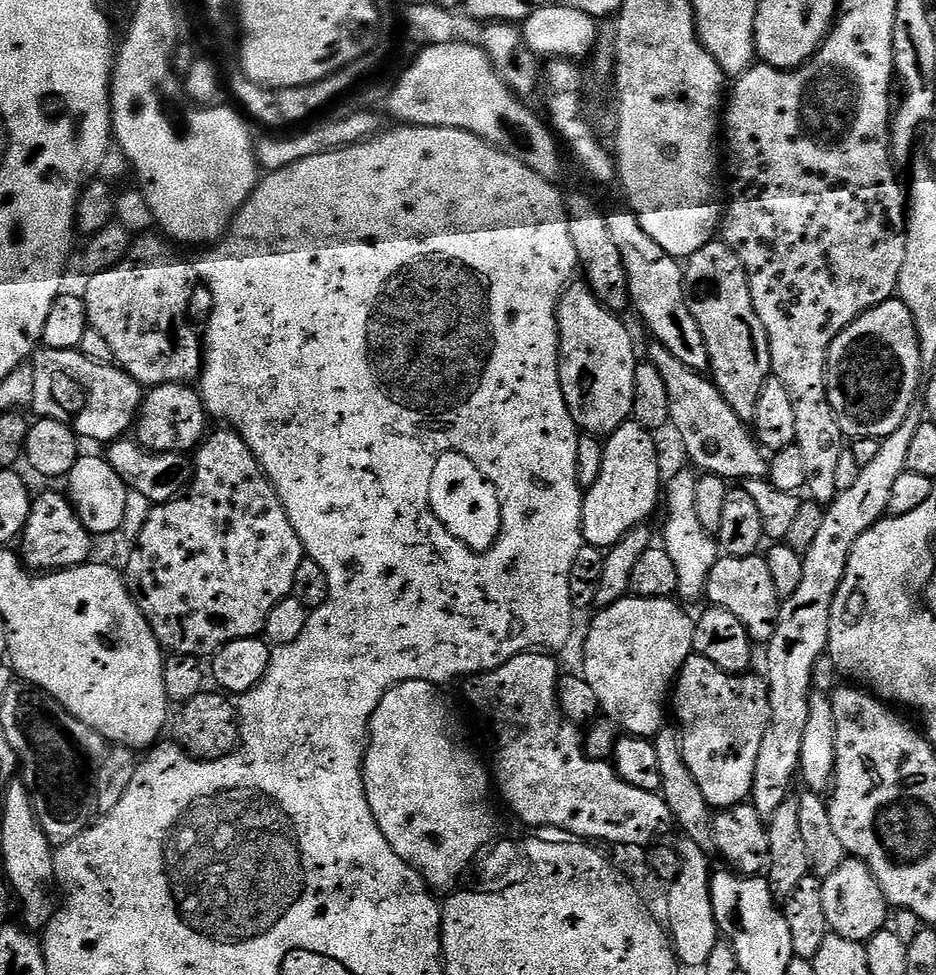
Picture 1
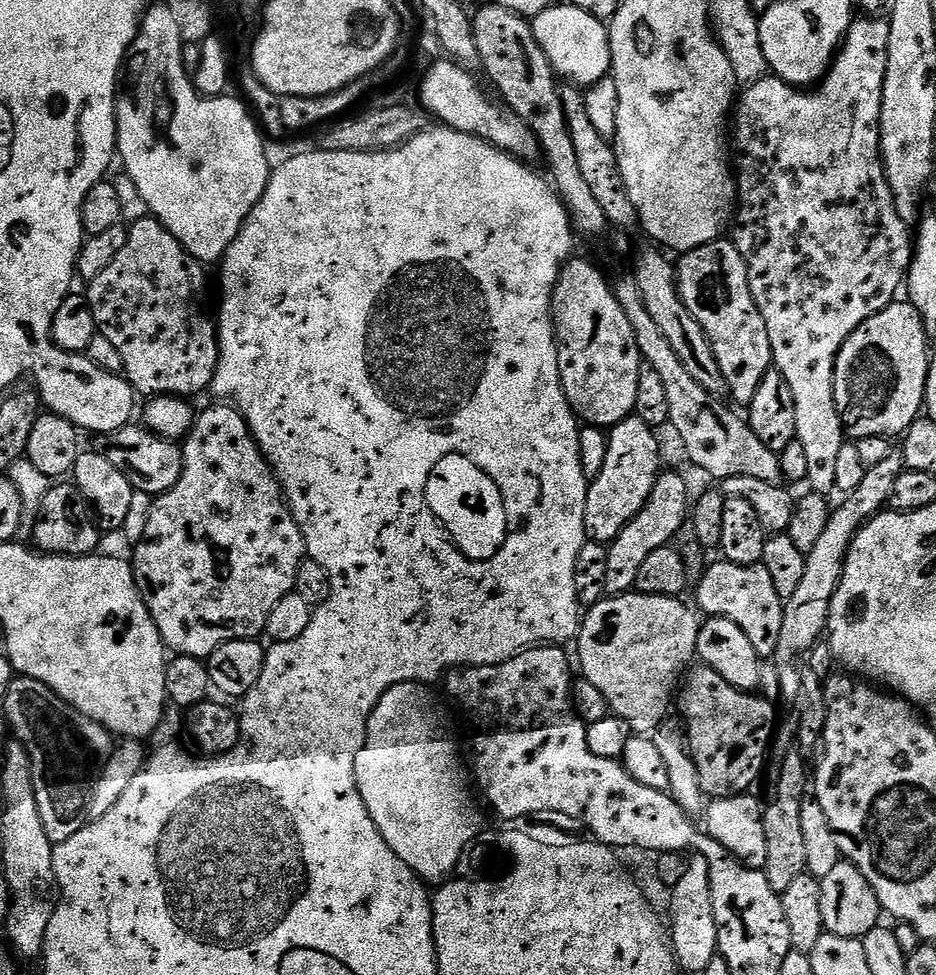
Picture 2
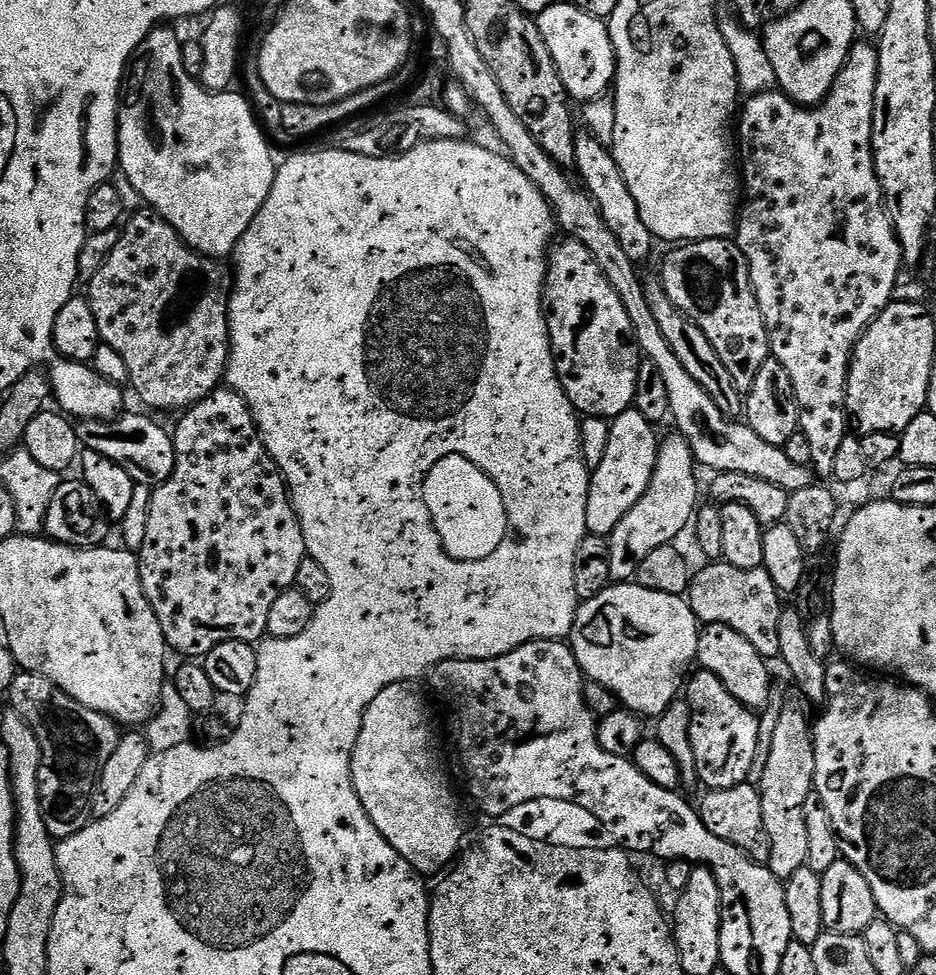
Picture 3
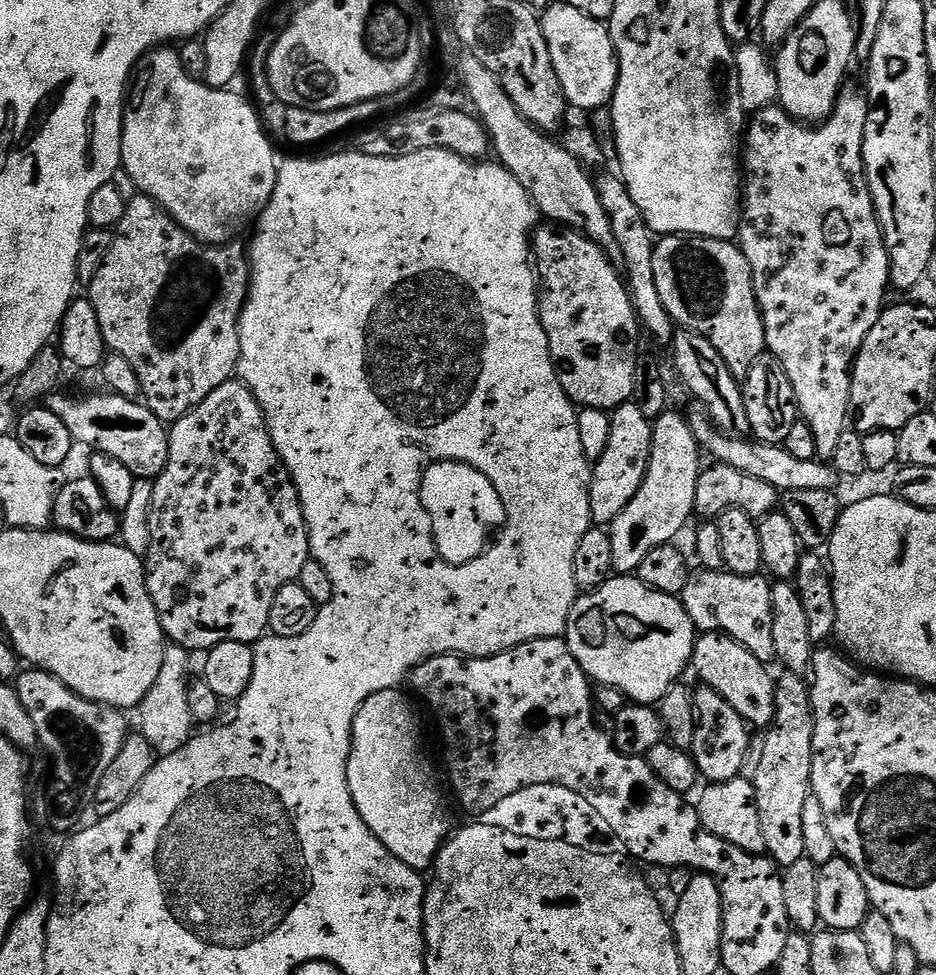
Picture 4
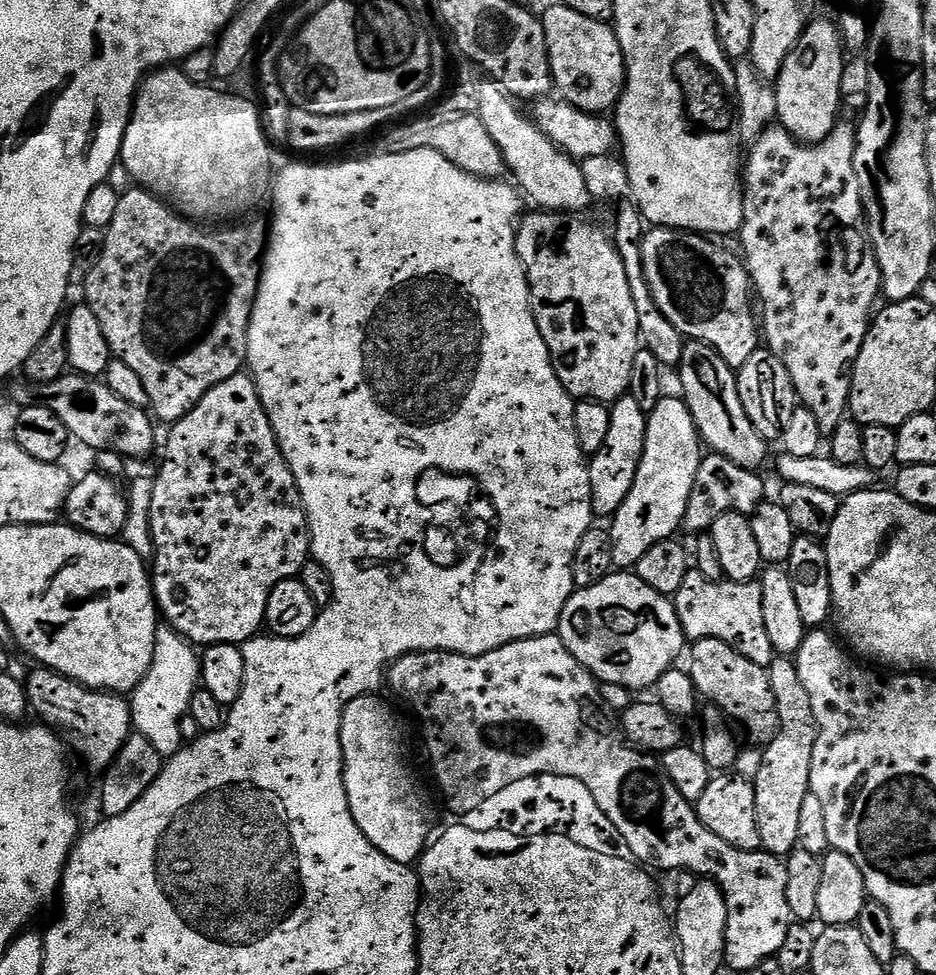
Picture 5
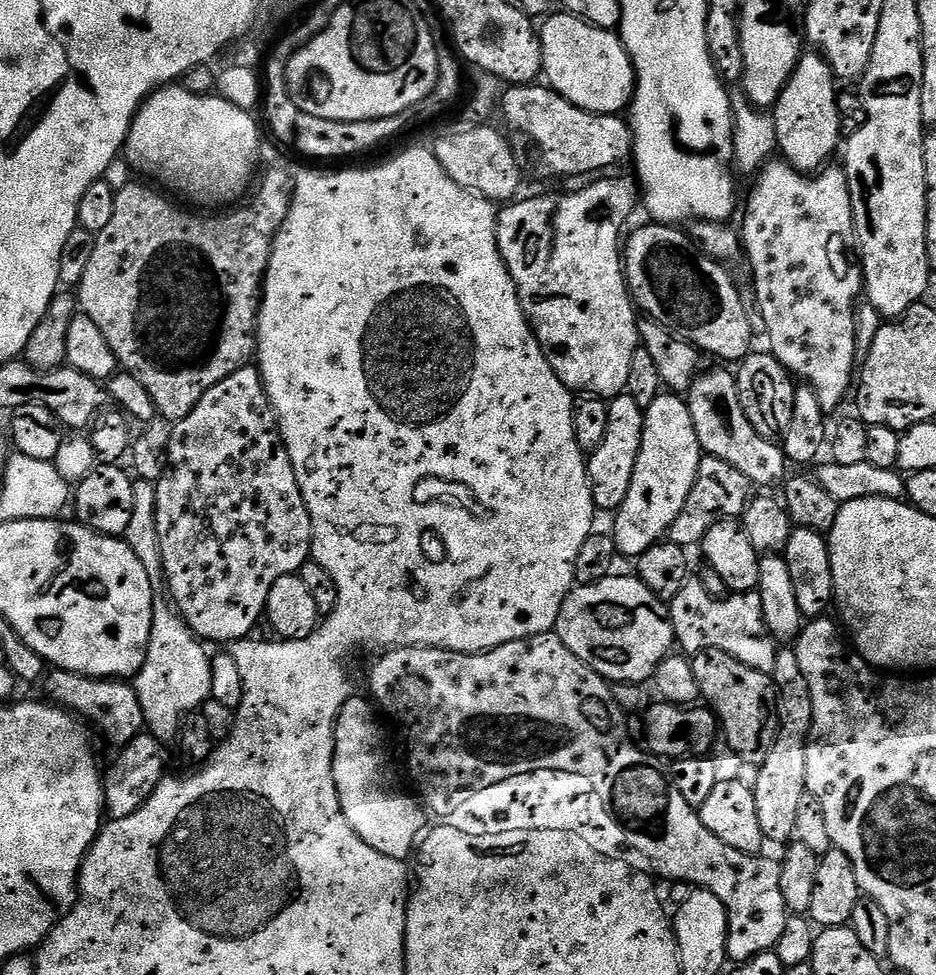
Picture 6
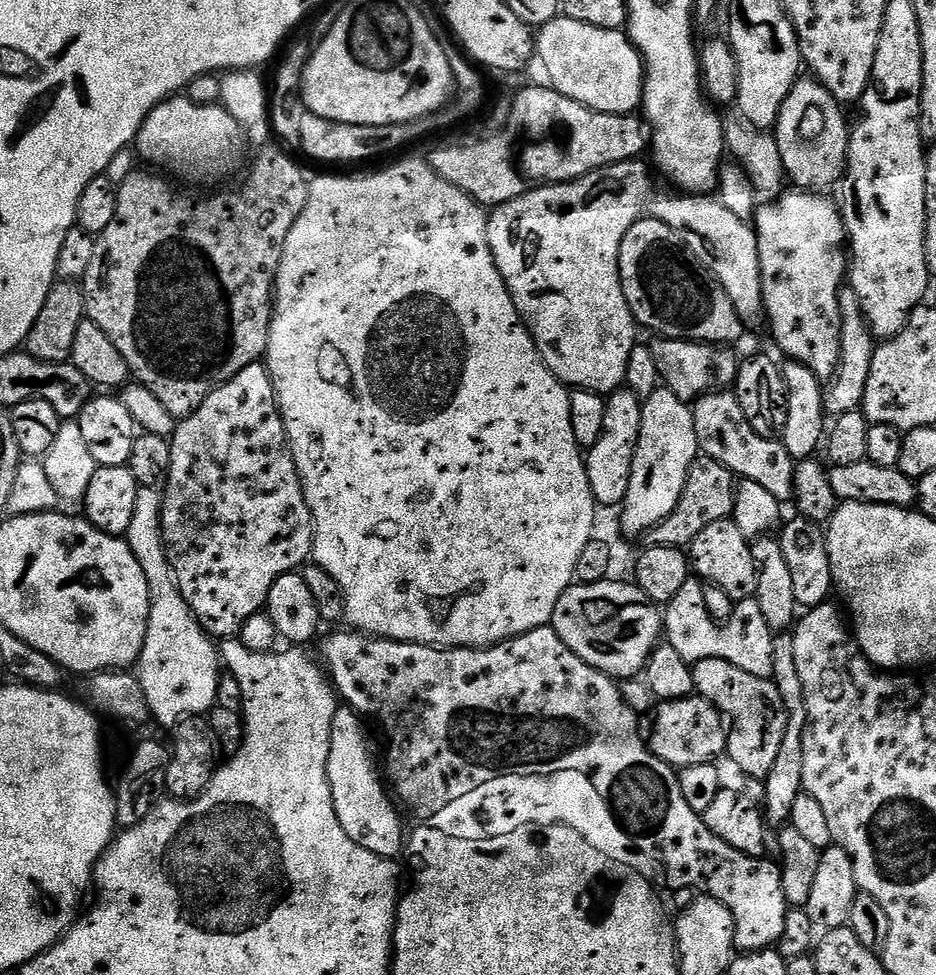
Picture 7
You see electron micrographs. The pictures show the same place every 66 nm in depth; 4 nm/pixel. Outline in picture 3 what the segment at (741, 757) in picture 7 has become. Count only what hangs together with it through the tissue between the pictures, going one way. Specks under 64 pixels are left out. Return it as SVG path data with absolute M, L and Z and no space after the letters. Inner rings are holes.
M705 624L701 627L696 664L703 671L714 674L714 678L718 678L718 682L722 682L722 686L726 686L726 690L730 690L730 694L734 694L734 698L738 698L738 702L742 702L750 709L760 710L760 707L772 694L772 680L768 677L769 661L764 660L762 654L758 654L758 650L754 650L754 646L750 646L750 642L746 642L746 638L742 638L742 634L738 634L738 630L730 630L730 626Z

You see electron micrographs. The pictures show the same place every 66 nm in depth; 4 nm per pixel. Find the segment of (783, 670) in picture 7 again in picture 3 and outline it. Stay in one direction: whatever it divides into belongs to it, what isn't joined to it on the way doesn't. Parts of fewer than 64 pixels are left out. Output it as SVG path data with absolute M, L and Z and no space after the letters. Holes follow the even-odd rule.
M799 699L796 700L790 701L776 716L776 725L770 729L773 741L768 756L762 760L762 767L759 769L760 780L758 779L762 798L762 826L766 826L770 842L767 866L781 882L788 880L790 874L795 874L807 865L808 844L804 807L806 798L813 795L816 782L816 759L812 741L814 724L811 719L808 721L809 709Z

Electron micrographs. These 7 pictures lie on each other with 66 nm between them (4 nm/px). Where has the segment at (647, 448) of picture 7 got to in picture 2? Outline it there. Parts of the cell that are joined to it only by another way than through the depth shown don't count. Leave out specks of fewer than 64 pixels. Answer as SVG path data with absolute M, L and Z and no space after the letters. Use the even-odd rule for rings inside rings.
M661 471L654 482L654 490L650 490L650 498L642 506L642 510L629 524L617 534L616 539L607 545L608 561L606 562L606 593L618 596L635 589L638 570L642 562L646 562L654 550L669 547L672 540L680 532L680 527L690 516L688 502L688 484L676 472Z

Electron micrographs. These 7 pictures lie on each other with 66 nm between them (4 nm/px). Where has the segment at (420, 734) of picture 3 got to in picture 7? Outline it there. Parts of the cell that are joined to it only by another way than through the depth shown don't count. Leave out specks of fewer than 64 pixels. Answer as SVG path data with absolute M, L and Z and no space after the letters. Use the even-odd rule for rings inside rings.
M337 707L328 759L328 781L334 798L334 810L338 814L338 822L342 822L342 830L346 830L346 834L350 834L358 846L366 846L366 850L379 856L396 858L404 848L404 824L396 813L397 805L388 801L389 789L381 773L380 776L376 773L372 748L368 745L368 736L360 723L361 717L351 708Z

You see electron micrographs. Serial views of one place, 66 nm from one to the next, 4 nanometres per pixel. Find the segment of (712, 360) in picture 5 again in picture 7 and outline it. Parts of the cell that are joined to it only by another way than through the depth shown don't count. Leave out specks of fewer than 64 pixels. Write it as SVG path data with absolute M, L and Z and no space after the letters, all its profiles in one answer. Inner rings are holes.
M721 390L695 401L692 408L694 430L698 434L701 453L714 462L726 466L740 480L758 482L769 494L782 502L792 500L794 461L779 439L767 440L750 426L735 391Z

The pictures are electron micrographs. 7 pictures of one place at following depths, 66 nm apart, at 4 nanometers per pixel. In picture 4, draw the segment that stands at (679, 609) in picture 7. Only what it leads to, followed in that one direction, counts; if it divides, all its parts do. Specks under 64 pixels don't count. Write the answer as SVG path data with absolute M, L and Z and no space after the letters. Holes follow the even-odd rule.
M727 570L693 571L682 593L682 603L697 633L724 632L737 640L754 658L771 665L776 660L774 650L774 610L772 584L764 574L739 576Z

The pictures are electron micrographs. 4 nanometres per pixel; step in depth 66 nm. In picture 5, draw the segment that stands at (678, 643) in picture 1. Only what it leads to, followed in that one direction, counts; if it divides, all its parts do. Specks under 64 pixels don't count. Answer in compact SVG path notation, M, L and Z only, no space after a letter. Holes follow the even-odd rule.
M628 570L613 571L605 580L589 588L576 588L562 610L558 635L566 650L570 650L570 654L574 654L574 658L578 658L597 680L633 690L655 689L662 674L673 671L675 664L672 663L686 652L686 637L682 622L678 622L675 603L658 594L658 590L650 590L642 578Z

